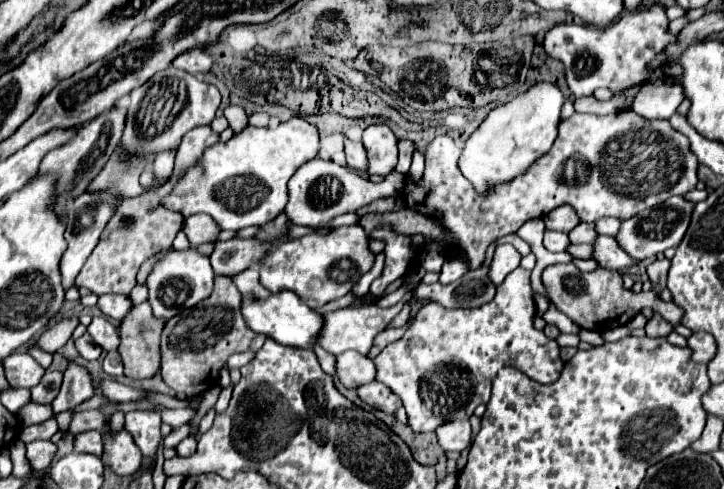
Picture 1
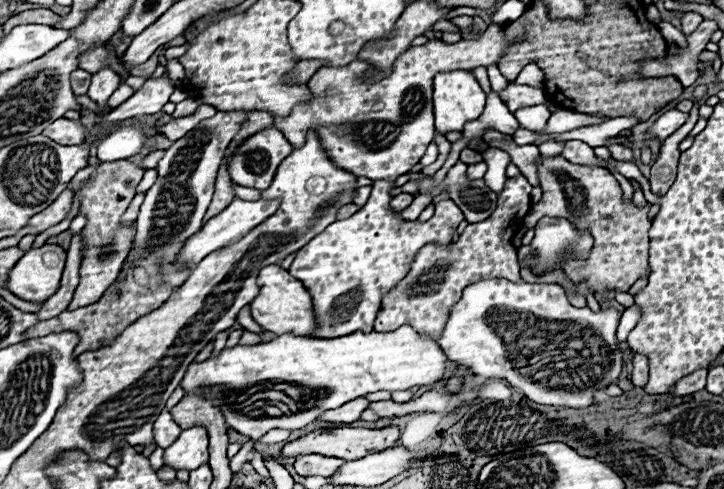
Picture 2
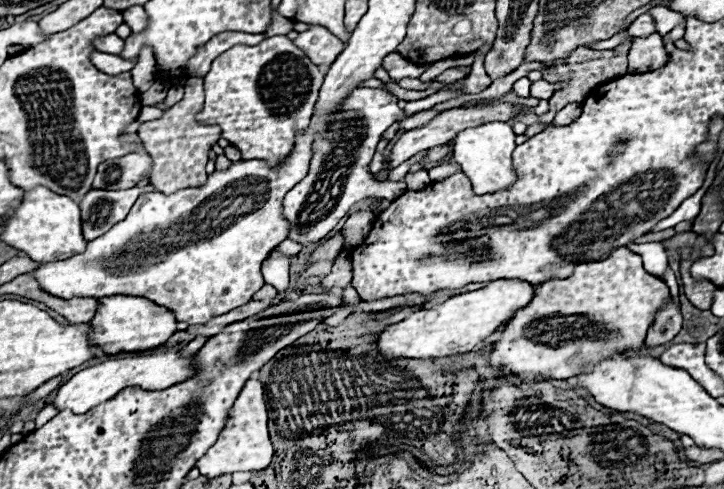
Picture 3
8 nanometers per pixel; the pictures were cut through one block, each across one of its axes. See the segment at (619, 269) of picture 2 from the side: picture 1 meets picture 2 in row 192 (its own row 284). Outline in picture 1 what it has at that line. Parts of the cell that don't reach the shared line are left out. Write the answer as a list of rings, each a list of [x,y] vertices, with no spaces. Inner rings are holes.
[[[556,264],[548,266],[542,274],[542,284],[548,292],[548,298],[560,312],[564,312],[574,324],[586,330],[598,330],[604,332],[608,328],[618,328],[628,324],[628,310],[630,310],[630,320],[640,314],[640,310],[650,308],[658,312],[666,322],[678,324],[680,322],[680,308],[676,308],[672,302],[662,302],[652,290],[650,292],[632,292],[624,290],[622,286],[622,276],[614,270],[604,270],[596,268],[594,272],[580,272],[574,264]]]

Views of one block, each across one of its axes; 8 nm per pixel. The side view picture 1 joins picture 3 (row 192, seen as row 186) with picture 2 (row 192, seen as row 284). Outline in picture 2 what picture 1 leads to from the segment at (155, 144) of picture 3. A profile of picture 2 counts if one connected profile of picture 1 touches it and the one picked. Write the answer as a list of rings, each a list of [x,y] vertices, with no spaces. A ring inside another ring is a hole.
[[[128,160],[120,162],[102,162],[94,176],[78,190],[82,196],[80,212],[86,214],[86,228],[84,228],[84,260],[80,268],[80,284],[74,292],[74,298],[68,306],[70,308],[82,308],[88,304],[94,304],[104,290],[118,278],[118,272],[122,270],[122,264],[128,256],[130,242],[134,238],[134,224],[128,228],[120,228],[120,216],[126,212],[128,204],[132,202],[136,194],[136,186],[142,180],[144,170]]]

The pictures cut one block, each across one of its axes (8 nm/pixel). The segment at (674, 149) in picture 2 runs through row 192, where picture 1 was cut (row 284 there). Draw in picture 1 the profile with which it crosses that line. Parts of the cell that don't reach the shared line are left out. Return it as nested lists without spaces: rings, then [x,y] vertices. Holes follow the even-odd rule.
[[[654,260],[652,264],[648,264],[648,276],[650,276],[650,280],[652,280],[652,284],[654,284],[654,292],[660,292],[666,284],[664,284],[664,280],[666,280],[666,276],[668,276],[668,268],[670,268],[670,260]]]

